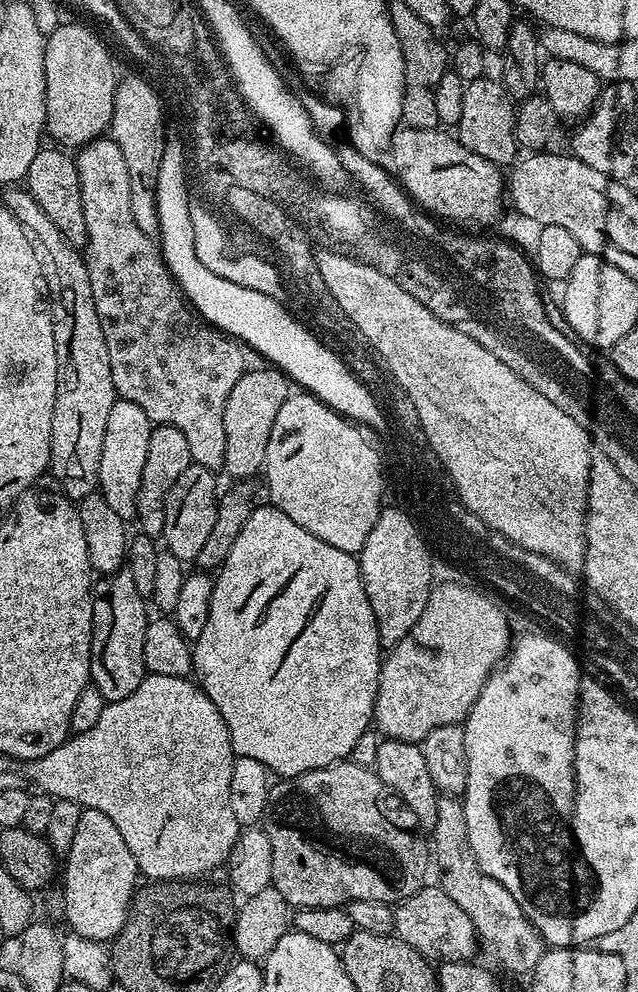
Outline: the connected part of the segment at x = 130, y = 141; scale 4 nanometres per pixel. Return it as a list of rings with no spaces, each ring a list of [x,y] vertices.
[[[129,81],[124,84],[124,88],[120,89],[120,94],[114,94],[114,114],[112,115],[112,122],[110,125],[110,139],[116,143],[118,148],[122,150],[122,156],[126,160],[126,170],[130,170],[130,211],[134,213],[134,222],[138,225],[138,230],[142,230],[142,234],[156,238],[160,234],[160,223],[158,222],[158,180],[153,179],[156,175],[156,163],[159,163],[160,155],[160,109],[157,107],[156,96],[149,91],[149,88],[144,87],[140,81]]]

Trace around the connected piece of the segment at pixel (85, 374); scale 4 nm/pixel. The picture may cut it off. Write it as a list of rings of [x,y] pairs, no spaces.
[[[12,186],[2,196],[3,204],[10,214],[18,218],[18,226],[26,234],[30,245],[34,248],[34,257],[46,274],[46,282],[50,284],[53,295],[54,315],[56,315],[56,353],[58,354],[58,394],[54,402],[54,422],[52,423],[52,463],[50,476],[61,492],[73,502],[86,498],[86,494],[97,491],[100,479],[98,466],[102,462],[102,438],[106,438],[106,418],[110,414],[110,406],[118,398],[114,378],[110,378],[110,354],[106,354],[106,338],[102,334],[102,322],[98,322],[98,310],[94,310],[94,294],[90,290],[90,274],[86,274],[84,257],[50,222],[42,206],[34,202],[34,198],[23,187]]]

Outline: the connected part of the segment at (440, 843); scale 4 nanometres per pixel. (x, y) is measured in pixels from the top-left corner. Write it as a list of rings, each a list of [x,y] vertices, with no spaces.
[[[441,795],[438,799],[438,814],[435,824],[431,825],[430,856],[434,868],[440,871],[438,885],[466,912],[470,922],[476,928],[476,935],[488,943],[496,960],[508,972],[531,974],[544,956],[546,945],[540,932],[528,921],[522,906],[514,902],[514,894],[494,882],[490,874],[478,866],[474,850],[470,850],[470,834],[466,834],[466,810],[463,803],[455,796]]]

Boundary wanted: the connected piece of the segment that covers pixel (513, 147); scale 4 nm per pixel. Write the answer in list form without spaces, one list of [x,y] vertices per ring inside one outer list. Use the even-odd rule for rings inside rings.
[[[483,78],[465,83],[462,118],[458,118],[454,125],[454,135],[462,142],[462,146],[466,146],[466,150],[474,150],[474,154],[486,158],[491,164],[511,165],[517,159],[516,108],[512,97],[499,79]]]

